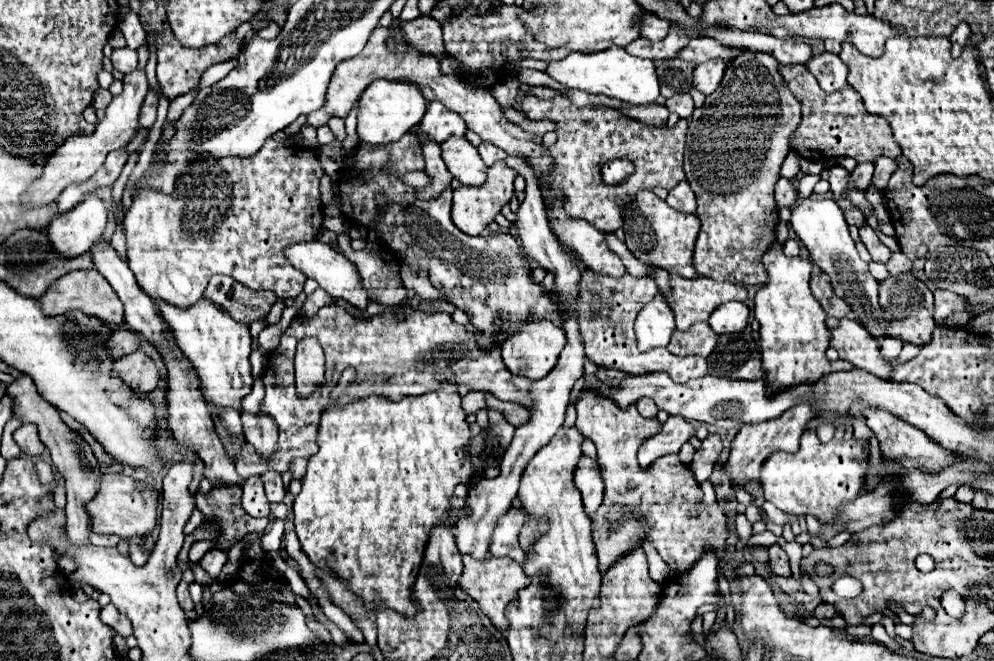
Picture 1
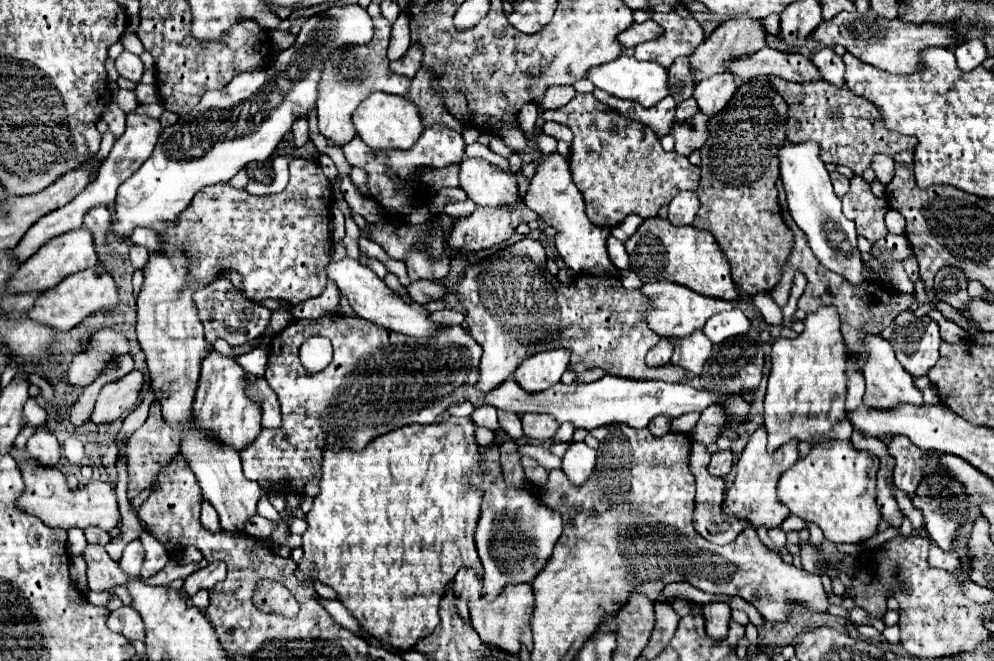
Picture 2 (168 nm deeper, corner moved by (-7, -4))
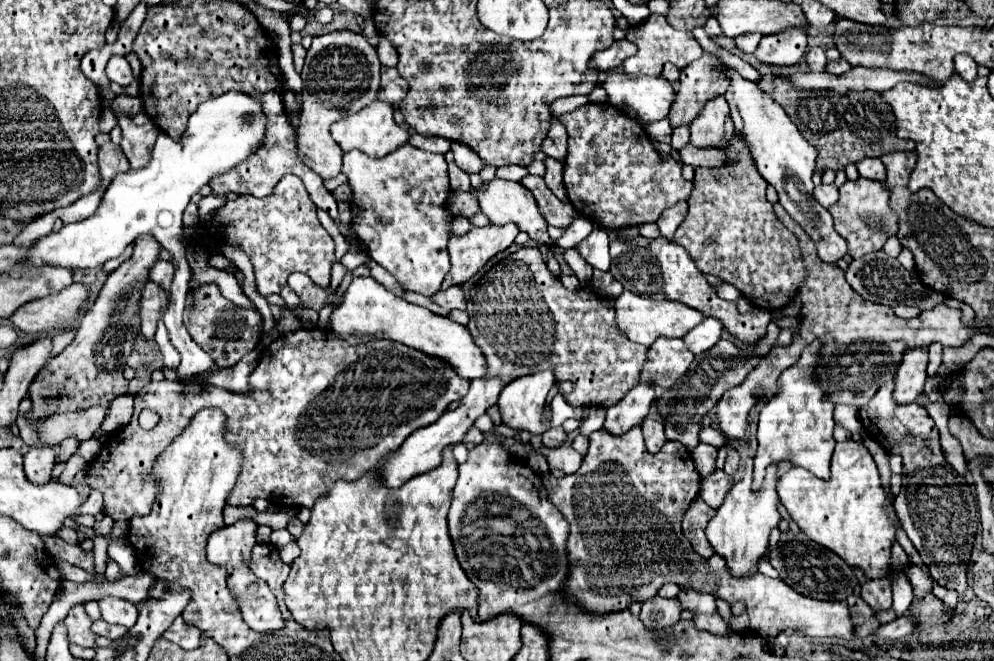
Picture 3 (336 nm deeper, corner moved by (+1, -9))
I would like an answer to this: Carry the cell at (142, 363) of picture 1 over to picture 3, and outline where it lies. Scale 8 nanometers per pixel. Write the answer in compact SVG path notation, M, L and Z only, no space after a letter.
M98 403L84 411L56 413L38 425L40 439L48 445L58 445L64 437L70 437L70 435L78 437L80 441L86 441L102 425L108 411L110 411L110 403L104 403L104 405Z

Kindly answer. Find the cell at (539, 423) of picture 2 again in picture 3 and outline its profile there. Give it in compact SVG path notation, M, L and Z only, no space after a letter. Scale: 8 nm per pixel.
M552 427L542 433L544 447L560 447L564 441L566 441L566 433L562 427Z

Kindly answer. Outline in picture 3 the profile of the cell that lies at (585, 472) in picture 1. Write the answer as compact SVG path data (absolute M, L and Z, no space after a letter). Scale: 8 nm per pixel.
M562 445L562 447L556 447L556 449L548 449L548 447L542 447L540 453L548 459L548 465L550 467L558 467L560 471L564 471L566 475L570 473L576 473L582 465L582 459L584 455L580 455L574 447L570 445Z

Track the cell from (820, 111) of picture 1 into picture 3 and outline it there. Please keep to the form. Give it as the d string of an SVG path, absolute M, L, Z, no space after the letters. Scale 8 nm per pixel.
M778 79L778 85L774 87L762 87L782 109L788 113L792 123L800 129L802 137L818 149L818 167L820 169L834 169L840 171L850 163L856 163L866 157L882 157L886 153L896 153L896 151L914 151L914 141L900 139L896 137L896 121L892 115L892 109L888 103L882 101L880 93L876 91L850 91L850 93L830 93L830 91L806 91L802 95L800 89L792 87L788 81Z

